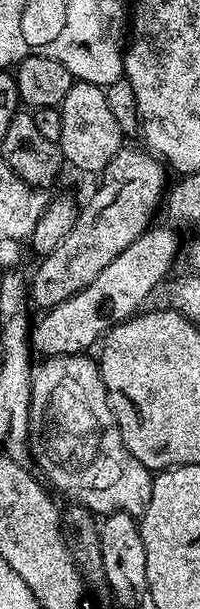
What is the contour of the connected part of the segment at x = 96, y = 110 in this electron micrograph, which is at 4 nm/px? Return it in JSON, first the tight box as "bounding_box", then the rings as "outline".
{"bounding_box":[60,81,124,175],"outline":[[[75,81],[72,88],[68,88],[68,96],[64,96],[60,107],[60,124],[63,129],[60,131],[60,145],[62,147],[62,157],[67,163],[70,162],[78,170],[87,170],[88,173],[97,175],[105,170],[106,166],[116,156],[118,150],[123,149],[124,135],[120,124],[116,124],[112,112],[108,109],[106,91],[103,87],[92,84],[91,82]]]}

